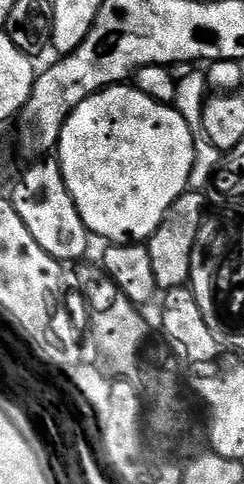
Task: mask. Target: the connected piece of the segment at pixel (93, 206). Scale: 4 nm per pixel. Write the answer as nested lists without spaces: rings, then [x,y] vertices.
[[[121,84],[119,86],[108,86],[105,90],[100,90],[94,96],[82,100],[74,112],[66,120],[66,124],[60,133],[60,145],[58,147],[58,161],[62,168],[62,176],[66,180],[66,188],[70,188],[70,196],[74,196],[74,204],[86,224],[89,235],[105,238],[103,241],[108,244],[119,244],[121,242],[139,242],[147,243],[153,232],[162,224],[170,204],[178,200],[188,190],[188,181],[190,180],[190,168],[194,168],[194,136],[192,135],[193,123],[187,122],[182,115],[176,111],[175,105],[167,106],[158,104],[158,100],[150,100],[137,90],[135,85]]]

